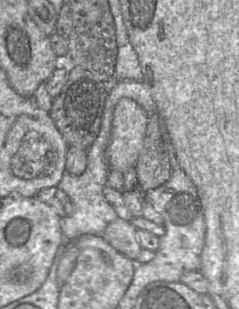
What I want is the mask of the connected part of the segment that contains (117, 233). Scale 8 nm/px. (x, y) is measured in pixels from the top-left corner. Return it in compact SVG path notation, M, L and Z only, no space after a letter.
M118 217L106 226L101 236L119 253L135 260L142 249L136 238L136 230L130 222Z

